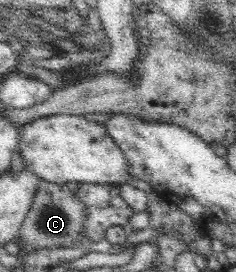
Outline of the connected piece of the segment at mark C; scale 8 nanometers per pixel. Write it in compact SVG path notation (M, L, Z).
M42 180L36 188L31 208L21 225L18 237L25 242L25 246L33 248L49 247L76 247L85 240L83 228L85 228L85 207L81 201L73 195L67 184L55 184Z

